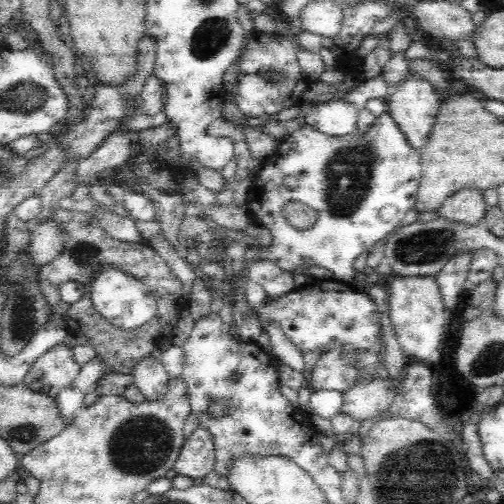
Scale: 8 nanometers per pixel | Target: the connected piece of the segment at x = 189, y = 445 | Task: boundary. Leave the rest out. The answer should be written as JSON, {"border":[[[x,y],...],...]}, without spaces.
{"border":[[[200,423],[194,432],[186,438],[176,459],[174,470],[198,482],[214,470],[216,449],[210,431]]]}

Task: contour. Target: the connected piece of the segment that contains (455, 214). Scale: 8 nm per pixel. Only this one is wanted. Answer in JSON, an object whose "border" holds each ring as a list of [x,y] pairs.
{"border":[[[464,188],[450,196],[438,212],[438,219],[458,222],[467,226],[479,224],[486,215],[488,206],[482,191]]]}

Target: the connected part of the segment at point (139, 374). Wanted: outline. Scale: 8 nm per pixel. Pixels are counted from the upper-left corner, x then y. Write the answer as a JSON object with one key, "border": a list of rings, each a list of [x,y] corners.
{"border":[[[152,356],[140,360],[132,372],[134,385],[144,395],[146,401],[158,400],[168,390],[168,373],[165,371],[160,359]]]}

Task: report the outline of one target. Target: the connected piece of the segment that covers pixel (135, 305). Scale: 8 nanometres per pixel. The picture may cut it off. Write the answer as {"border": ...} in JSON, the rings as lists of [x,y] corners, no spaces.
{"border":[[[104,266],[104,270],[94,278],[90,291],[95,311],[116,328],[135,330],[154,318],[157,302],[151,292],[136,277],[126,275],[120,268]]]}

